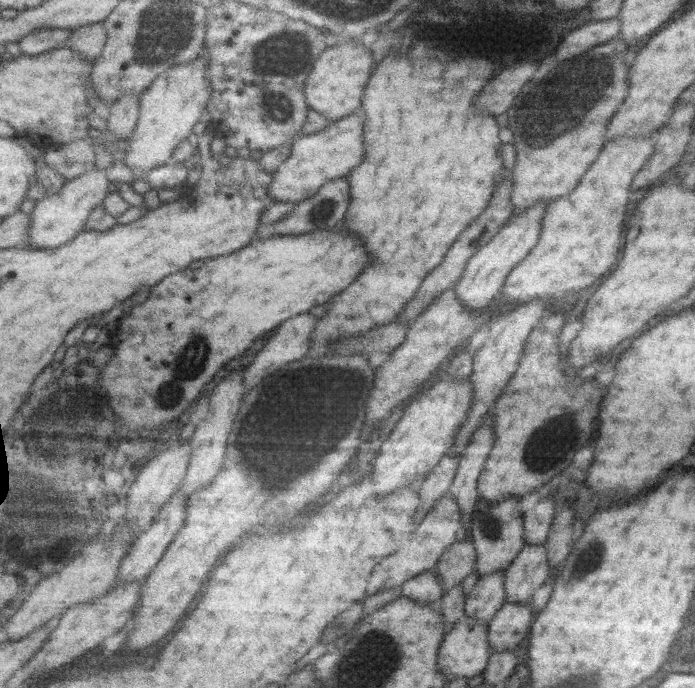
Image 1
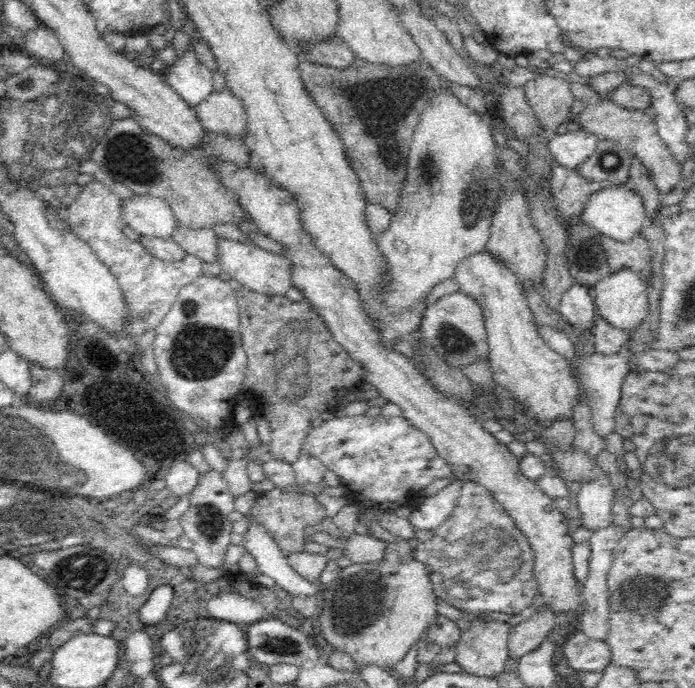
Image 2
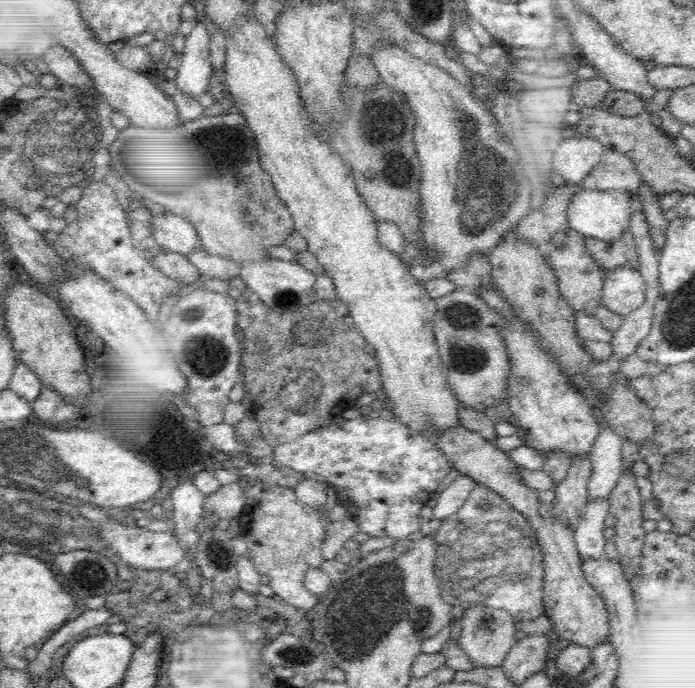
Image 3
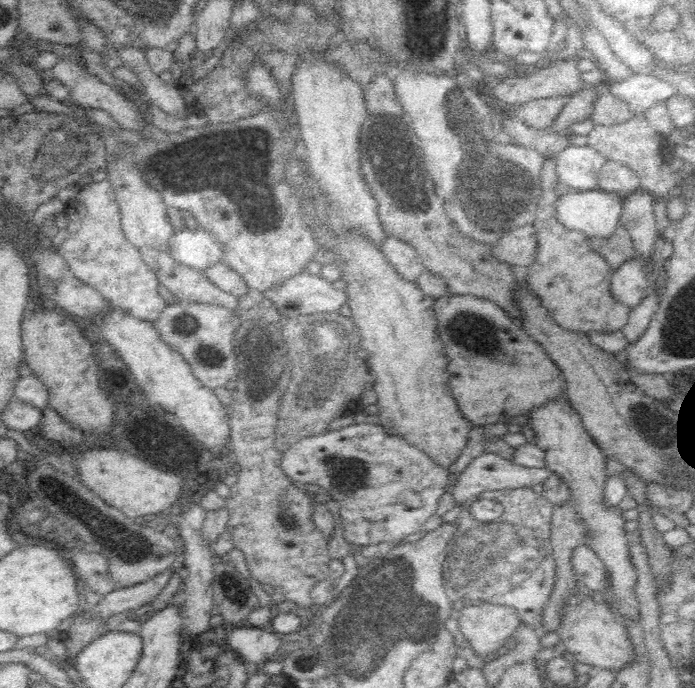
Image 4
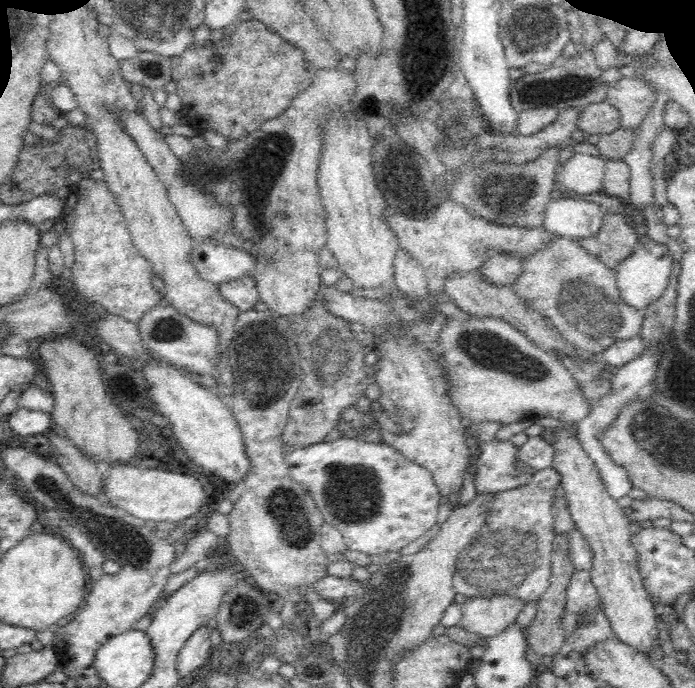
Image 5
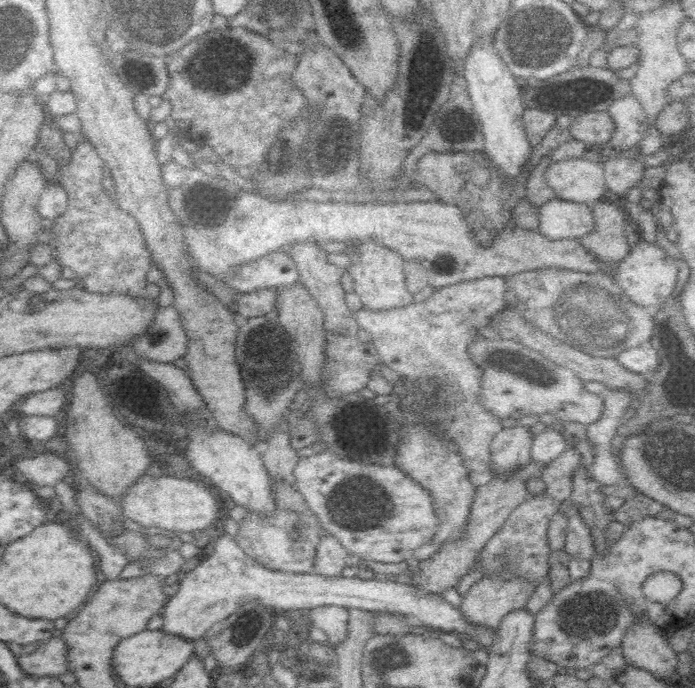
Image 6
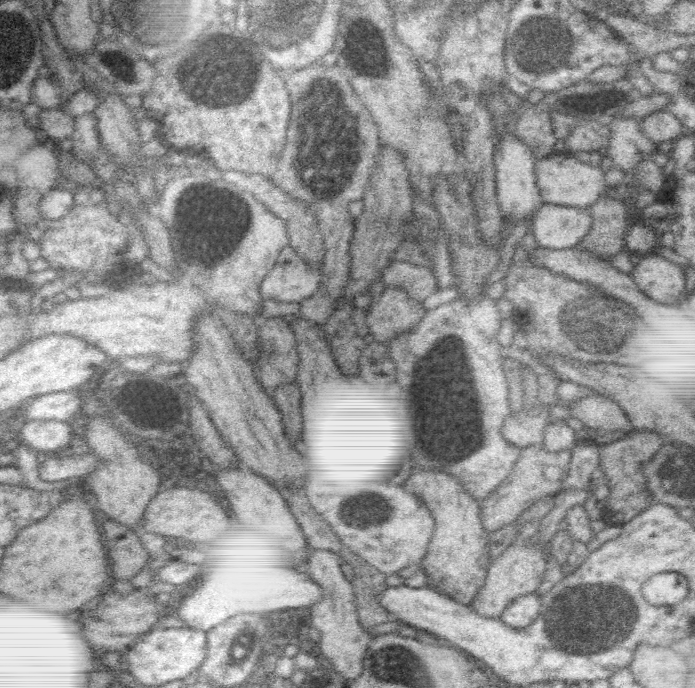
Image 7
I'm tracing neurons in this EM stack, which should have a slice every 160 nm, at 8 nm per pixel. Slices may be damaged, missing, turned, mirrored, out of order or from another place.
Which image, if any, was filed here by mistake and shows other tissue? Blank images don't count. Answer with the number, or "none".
1

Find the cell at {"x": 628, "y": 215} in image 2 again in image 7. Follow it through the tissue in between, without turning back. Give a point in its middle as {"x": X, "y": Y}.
{"x": 559, "y": 228}

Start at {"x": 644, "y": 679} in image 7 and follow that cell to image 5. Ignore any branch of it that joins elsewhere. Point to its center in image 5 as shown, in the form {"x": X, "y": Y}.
{"x": 614, "y": 569}

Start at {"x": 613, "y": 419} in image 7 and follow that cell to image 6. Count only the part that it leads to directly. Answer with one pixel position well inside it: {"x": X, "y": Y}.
{"x": 517, "y": 383}

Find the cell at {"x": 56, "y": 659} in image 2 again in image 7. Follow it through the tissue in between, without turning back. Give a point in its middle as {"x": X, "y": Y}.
{"x": 163, "y": 656}

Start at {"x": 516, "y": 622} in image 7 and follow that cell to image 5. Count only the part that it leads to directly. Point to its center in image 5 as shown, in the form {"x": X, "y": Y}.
{"x": 504, "y": 673}

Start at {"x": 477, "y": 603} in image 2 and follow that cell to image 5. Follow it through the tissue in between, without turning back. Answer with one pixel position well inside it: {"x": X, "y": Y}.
{"x": 512, "y": 556}

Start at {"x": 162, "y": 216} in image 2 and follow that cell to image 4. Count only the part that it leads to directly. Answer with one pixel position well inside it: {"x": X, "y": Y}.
{"x": 198, "y": 250}

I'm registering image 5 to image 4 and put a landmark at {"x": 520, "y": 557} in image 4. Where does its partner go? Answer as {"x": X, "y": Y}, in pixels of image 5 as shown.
{"x": 520, "y": 557}

